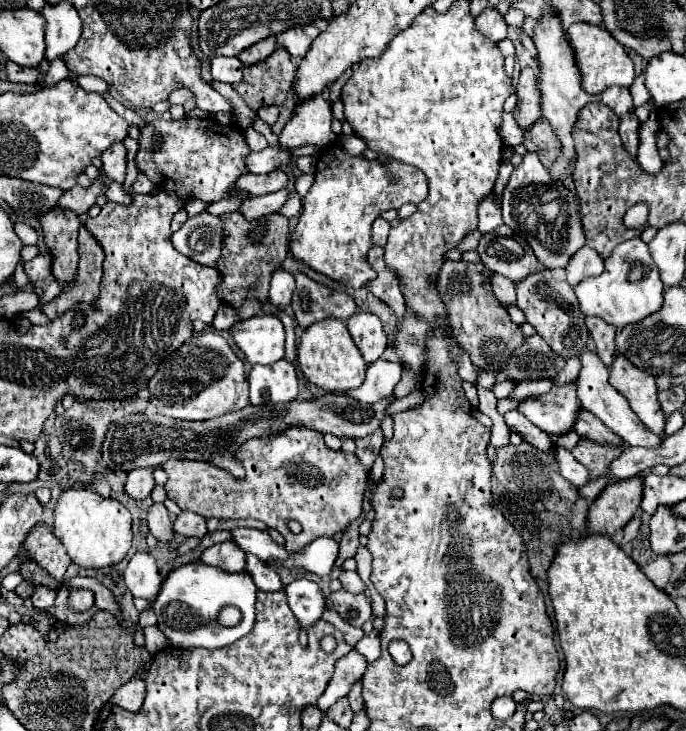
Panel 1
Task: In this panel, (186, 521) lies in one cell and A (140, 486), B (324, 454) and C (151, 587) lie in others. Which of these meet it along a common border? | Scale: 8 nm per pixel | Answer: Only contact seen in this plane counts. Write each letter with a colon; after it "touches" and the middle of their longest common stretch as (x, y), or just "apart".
A: apart
B: touches (195, 512)
C: apart

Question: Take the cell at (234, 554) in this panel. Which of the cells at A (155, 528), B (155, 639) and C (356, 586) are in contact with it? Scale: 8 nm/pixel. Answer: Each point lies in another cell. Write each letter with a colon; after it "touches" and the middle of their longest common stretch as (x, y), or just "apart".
A: apart
B: apart
C: apart

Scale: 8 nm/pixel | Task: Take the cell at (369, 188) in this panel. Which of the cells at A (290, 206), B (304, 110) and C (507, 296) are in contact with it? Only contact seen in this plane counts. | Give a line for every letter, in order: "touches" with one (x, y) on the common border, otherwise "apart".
A: touches (301, 206)
B: touches (328, 144)
C: apart

